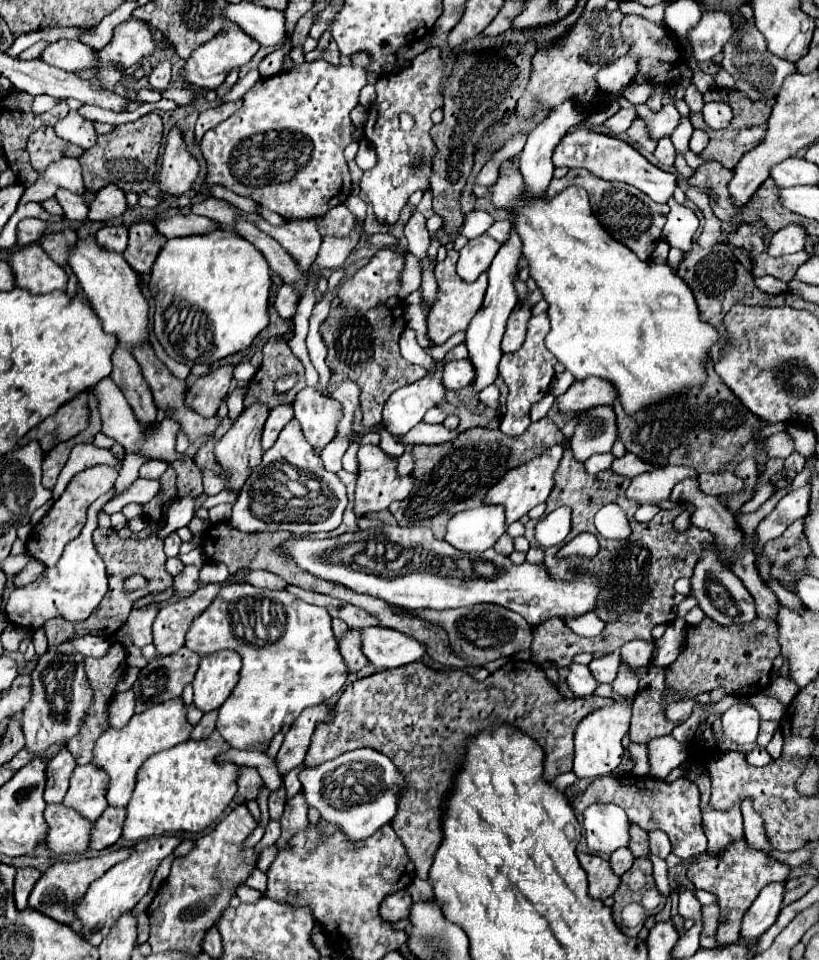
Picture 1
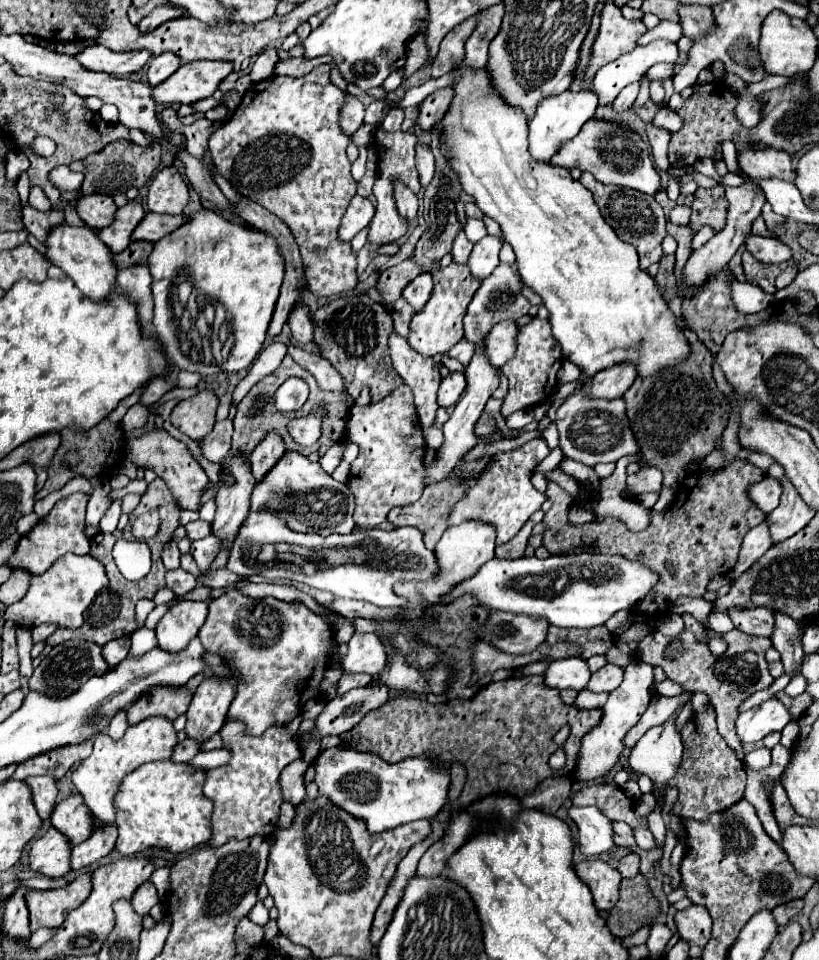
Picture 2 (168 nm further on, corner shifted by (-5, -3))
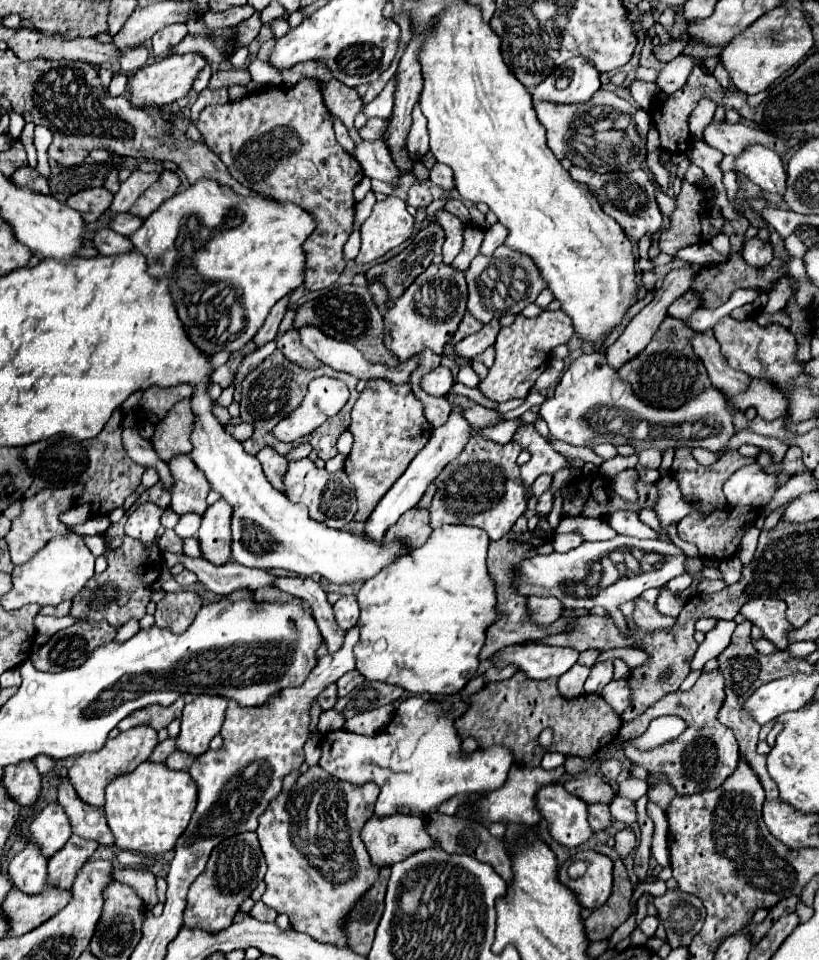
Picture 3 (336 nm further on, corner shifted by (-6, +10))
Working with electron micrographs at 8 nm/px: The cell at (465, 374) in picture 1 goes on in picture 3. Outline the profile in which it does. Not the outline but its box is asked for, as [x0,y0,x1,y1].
[421,366,453,396]

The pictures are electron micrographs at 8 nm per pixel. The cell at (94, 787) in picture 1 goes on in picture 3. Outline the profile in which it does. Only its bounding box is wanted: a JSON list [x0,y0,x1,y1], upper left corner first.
[29,802,71,856]

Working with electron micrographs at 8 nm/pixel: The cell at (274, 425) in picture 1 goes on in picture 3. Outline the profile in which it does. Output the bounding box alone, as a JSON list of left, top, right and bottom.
[255,446,287,490]

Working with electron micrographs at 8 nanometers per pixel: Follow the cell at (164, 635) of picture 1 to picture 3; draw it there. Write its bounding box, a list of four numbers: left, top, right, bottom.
[155,592,201,634]

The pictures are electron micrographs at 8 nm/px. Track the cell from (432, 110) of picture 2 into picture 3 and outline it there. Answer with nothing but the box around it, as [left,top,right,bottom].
[407,104,429,162]

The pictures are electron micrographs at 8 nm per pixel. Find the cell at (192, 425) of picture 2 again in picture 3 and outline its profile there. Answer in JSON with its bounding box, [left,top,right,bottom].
[151,398,195,462]

